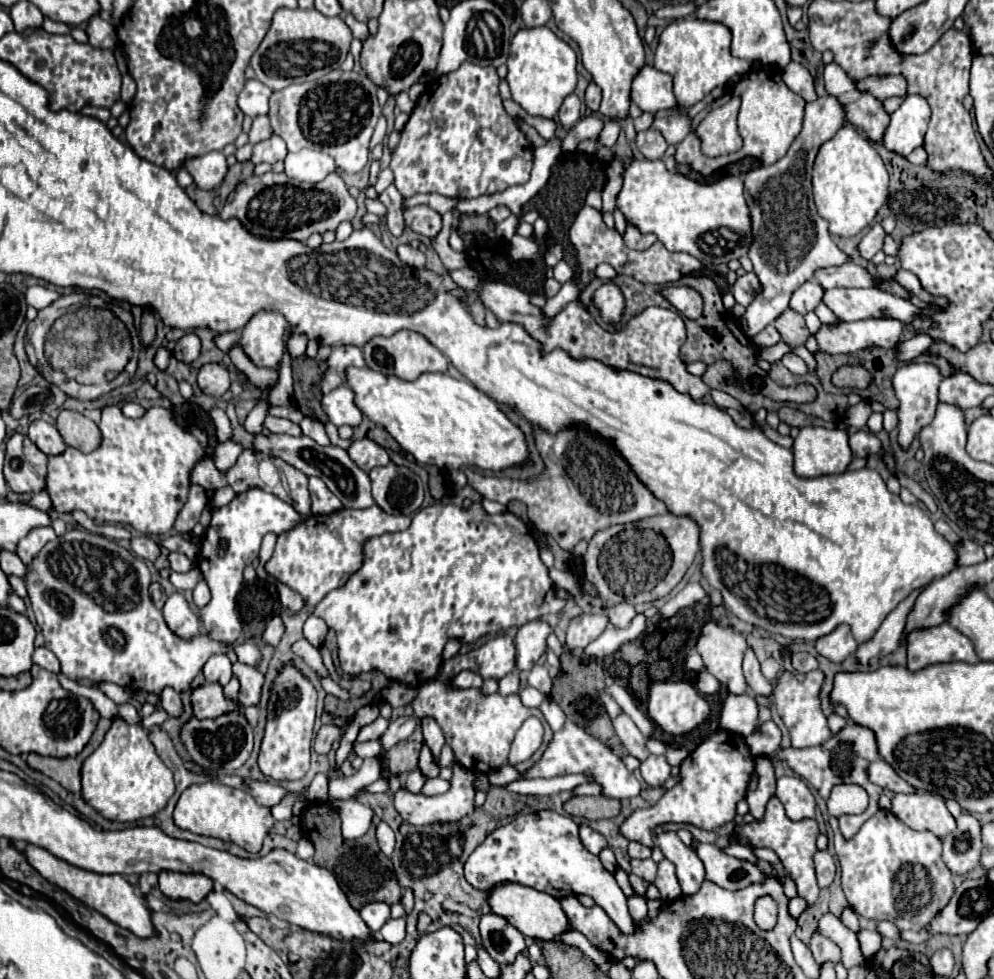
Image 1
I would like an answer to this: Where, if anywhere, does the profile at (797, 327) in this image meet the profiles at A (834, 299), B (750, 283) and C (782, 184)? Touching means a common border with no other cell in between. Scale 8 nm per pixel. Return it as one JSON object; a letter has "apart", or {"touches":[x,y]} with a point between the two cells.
{"A":"apart","B":"apart","C":{"touches":[779,315]}}

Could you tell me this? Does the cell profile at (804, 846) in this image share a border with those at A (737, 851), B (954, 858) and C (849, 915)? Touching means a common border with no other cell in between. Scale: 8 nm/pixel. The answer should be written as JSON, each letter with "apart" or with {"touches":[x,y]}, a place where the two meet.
{"A":{"touches":[743,844]},"B":"apart","C":"apart"}

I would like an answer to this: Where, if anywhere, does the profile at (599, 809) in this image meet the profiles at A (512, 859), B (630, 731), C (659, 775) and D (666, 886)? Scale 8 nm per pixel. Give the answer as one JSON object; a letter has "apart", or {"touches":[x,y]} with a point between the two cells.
{"A":{"touches":[572,817]},"B":"apart","C":"apart","D":"apart"}

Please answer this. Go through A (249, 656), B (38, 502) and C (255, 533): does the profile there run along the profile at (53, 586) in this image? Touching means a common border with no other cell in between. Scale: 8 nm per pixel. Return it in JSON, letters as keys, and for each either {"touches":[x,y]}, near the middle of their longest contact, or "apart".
{"A":{"touches":[246,643]},"B":"apart","C":{"touches":[220,641]}}

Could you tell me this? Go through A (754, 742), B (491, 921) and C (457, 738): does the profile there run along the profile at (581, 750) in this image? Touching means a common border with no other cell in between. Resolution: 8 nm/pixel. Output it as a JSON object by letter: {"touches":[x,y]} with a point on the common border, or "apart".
{"A":"apart","B":"apart","C":{"touches":[541,754]}}

